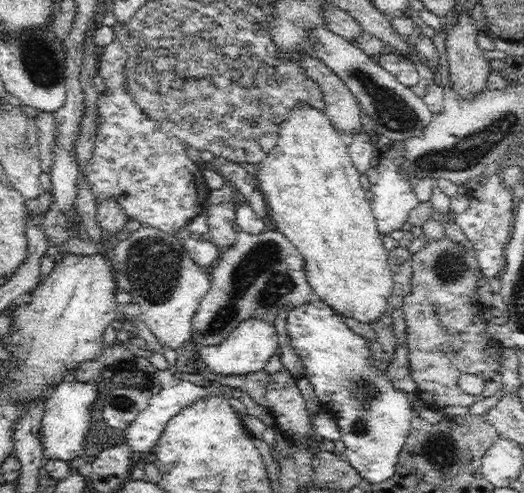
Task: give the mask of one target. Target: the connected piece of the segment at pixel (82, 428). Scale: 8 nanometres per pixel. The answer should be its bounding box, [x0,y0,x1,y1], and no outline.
[42,379,97,463]

